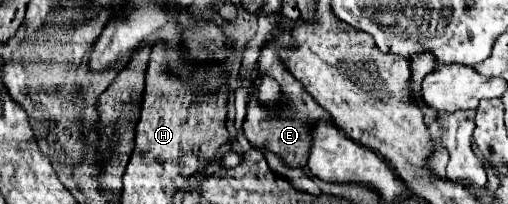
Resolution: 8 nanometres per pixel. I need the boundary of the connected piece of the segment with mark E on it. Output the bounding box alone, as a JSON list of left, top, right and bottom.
[244,29,330,167]

